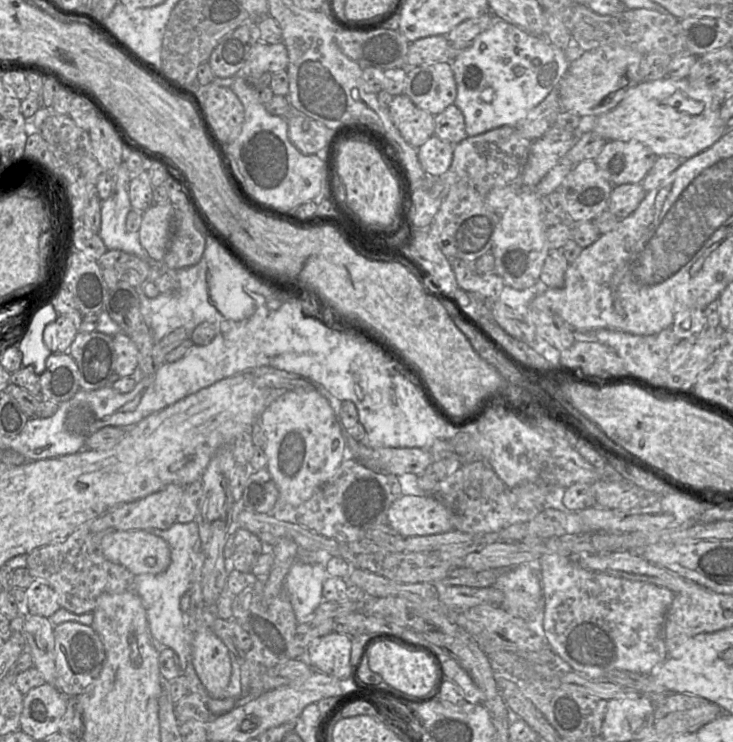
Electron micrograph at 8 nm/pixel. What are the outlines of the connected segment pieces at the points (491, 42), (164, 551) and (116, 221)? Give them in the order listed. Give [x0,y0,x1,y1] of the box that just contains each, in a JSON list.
[[451,19,569,136],[100,530,171,575],[99,190,162,265]]

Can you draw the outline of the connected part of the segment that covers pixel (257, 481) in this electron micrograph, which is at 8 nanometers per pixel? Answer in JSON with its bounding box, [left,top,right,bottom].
[243,468,279,513]

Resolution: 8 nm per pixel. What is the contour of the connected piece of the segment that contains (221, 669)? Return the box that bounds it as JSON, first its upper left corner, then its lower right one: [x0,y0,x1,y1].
[192,628,232,698]

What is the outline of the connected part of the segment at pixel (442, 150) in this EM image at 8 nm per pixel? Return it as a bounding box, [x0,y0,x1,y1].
[417,134,453,177]

